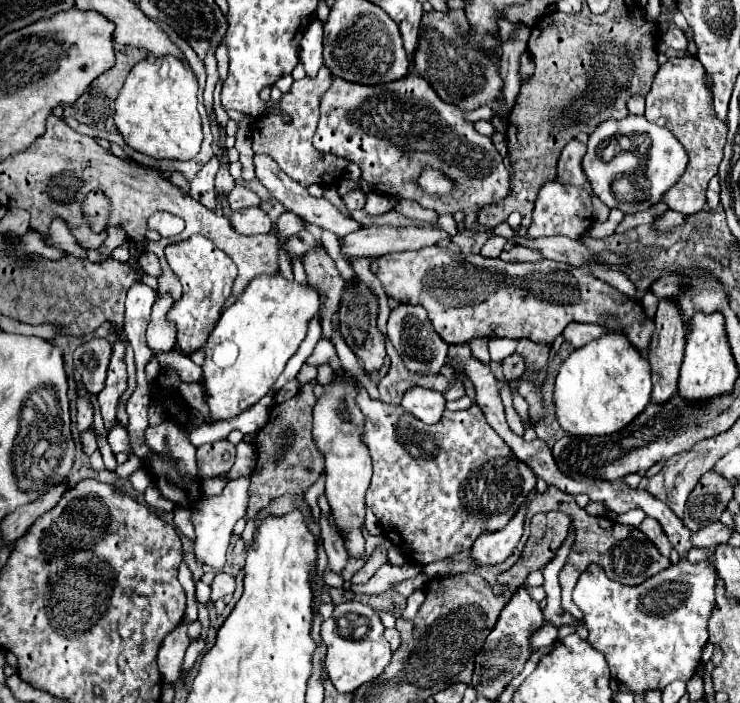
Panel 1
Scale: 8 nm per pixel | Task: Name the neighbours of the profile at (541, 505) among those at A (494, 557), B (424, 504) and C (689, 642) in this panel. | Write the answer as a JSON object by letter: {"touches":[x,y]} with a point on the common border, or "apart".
{"A":{"touches":[512,552]},"B":{"touches":[436,561]},"C":{"touches":[610,579]}}

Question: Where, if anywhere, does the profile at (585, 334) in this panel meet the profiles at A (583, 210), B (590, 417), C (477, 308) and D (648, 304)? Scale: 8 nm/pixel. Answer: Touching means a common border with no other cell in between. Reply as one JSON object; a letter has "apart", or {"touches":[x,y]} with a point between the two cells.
{"A":"apart","B":{"touches":[592,340]},"C":{"touches":[584,323]},"D":"apart"}

